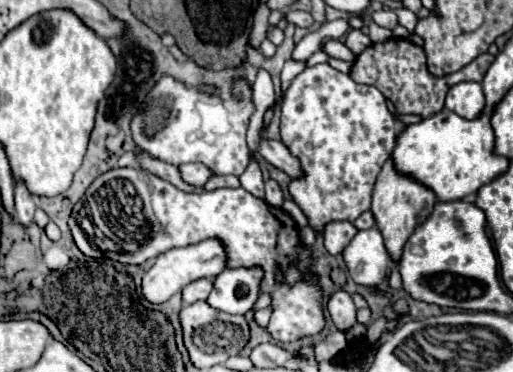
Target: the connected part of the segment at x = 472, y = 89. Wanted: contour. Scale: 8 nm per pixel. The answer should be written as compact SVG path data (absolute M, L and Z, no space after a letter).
M460 82L448 90L446 108L462 118L476 118L484 108L484 92L478 82Z

